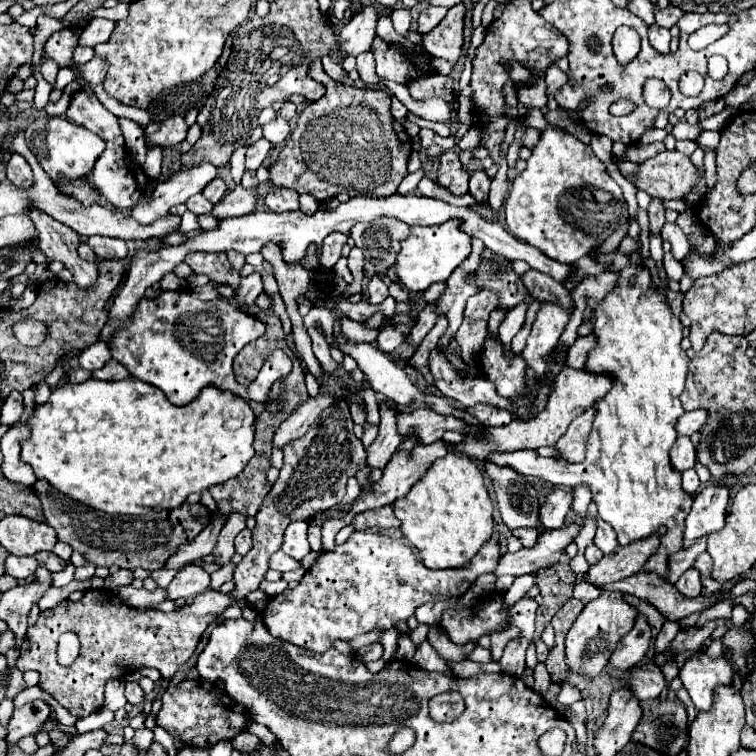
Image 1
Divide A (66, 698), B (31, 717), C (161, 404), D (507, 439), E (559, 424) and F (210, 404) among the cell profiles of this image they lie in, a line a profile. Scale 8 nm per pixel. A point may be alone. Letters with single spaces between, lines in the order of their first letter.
A
B
C F
D E

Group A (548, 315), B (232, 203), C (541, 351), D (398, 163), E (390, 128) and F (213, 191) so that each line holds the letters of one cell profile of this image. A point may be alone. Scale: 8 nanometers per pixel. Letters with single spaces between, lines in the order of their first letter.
A C
B
D E
F

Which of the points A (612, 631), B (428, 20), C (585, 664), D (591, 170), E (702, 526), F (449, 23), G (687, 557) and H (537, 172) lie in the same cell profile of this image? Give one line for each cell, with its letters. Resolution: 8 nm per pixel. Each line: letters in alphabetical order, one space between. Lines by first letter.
A C
B
D H
E
F
G

